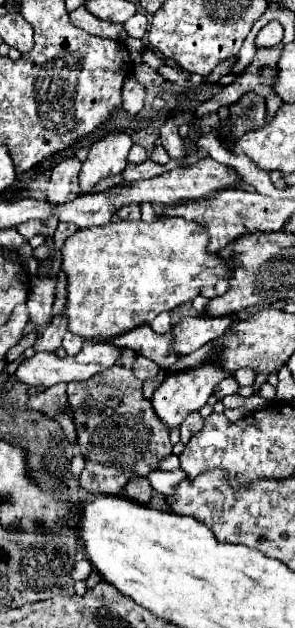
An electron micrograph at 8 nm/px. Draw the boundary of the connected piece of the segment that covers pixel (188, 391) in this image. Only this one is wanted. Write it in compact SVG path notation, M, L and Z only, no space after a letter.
M211 359L205 365L197 365L193 369L183 369L179 373L177 371L167 373L165 381L155 389L155 393L151 397L151 403L155 405L155 413L169 427L181 425L181 421L183 421L183 417L187 417L187 413L199 411L207 403L215 385L221 383L225 377L229 377L229 373L221 367L221 363L217 359Z

